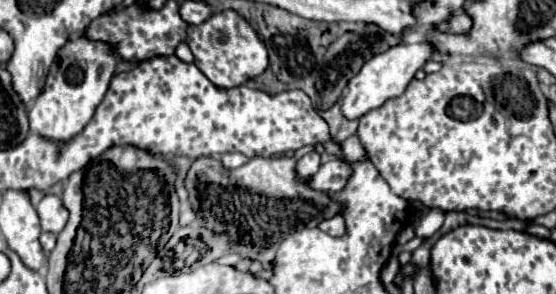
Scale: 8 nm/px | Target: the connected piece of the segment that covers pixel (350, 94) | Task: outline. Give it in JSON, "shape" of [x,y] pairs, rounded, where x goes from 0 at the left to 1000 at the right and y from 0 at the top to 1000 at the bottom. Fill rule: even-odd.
{"shape":[[[721,146],[685,187],[674,187],[671,201],[664,201],[649,228],[646,255],[638,255],[638,269],[631,269],[624,289],[624,323],[617,330],[617,350],[613,350],[617,398],[621,405],[646,405],[660,378],[685,364],[696,337],[725,323],[736,276],[746,262],[750,235],[757,235],[772,207],[775,180],[779,173],[775,173],[772,146]]]}

